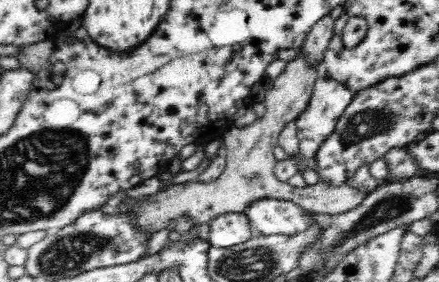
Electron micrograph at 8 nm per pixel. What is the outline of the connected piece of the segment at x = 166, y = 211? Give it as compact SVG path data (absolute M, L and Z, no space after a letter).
M299 51L297 58L287 62L283 73L274 79L273 87L265 94L264 116L244 128L233 126L223 135L226 168L217 179L173 183L161 187L156 193L142 195L141 198L129 201L123 199L121 204L129 207L129 211L122 213L120 210L119 214L127 214L140 235L143 233L149 239L163 229L173 228L180 218L189 218L192 228L200 228L206 224L210 225L211 221L227 213L246 213L251 203L267 198L295 202L303 210L313 214L337 215L357 208L366 195L359 190L353 190L348 183L333 187L318 181L298 190L274 174L276 159L273 156L273 148L278 145L277 137L286 123L296 120L299 114L305 111L317 75L317 68L309 68L303 53Z

